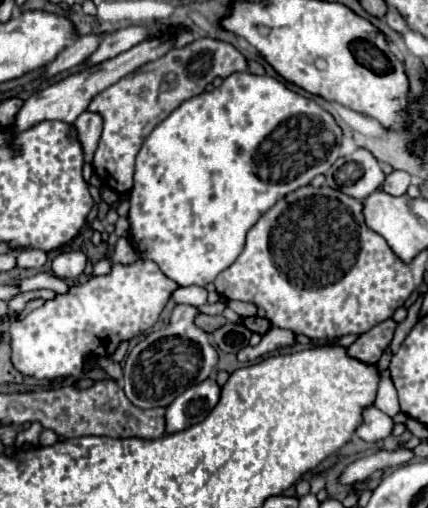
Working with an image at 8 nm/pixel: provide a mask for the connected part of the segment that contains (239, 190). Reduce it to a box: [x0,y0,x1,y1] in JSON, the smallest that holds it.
[129,72,341,286]

